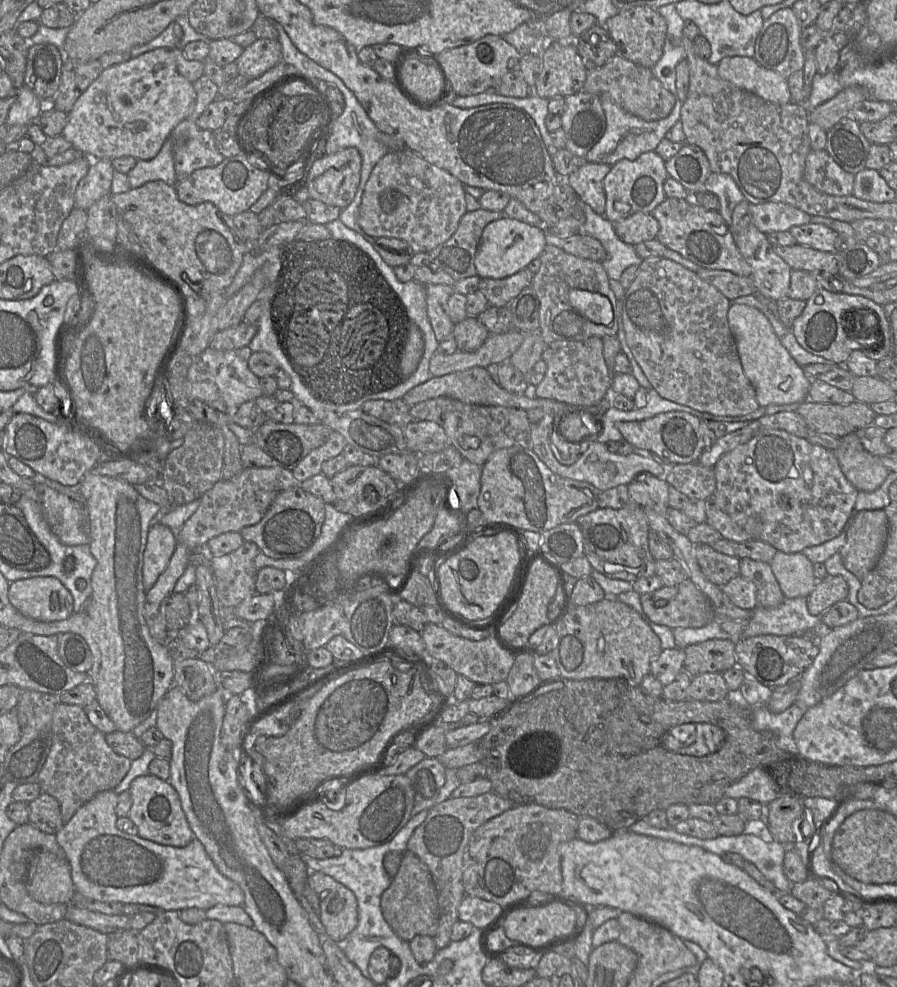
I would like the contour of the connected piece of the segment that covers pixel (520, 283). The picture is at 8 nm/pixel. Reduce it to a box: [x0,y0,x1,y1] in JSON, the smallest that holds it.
[477,266,533,307]

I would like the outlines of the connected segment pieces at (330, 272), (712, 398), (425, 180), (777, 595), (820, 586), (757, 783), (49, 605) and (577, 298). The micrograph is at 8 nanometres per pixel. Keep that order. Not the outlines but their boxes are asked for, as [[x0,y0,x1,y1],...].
[[270,239,410,413],[621,257,760,416],[358,150,467,253],[740,558,785,608],[807,576,849,616],[724,768,779,805],[10,577,73,622],[569,289,613,326]]

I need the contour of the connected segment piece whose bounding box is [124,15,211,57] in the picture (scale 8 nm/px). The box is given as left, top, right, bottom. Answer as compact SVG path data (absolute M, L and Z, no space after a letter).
M186 15L179 16L175 22L171 23L161 34L159 34L154 39L148 41L147 43L134 46L128 52L132 57L137 57L148 51L157 48L166 49L183 49L183 47L193 41L202 40L209 43L211 41L209 38L201 33L198 33L189 24Z

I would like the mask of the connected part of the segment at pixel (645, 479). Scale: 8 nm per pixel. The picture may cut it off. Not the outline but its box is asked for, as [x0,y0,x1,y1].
[627,475,670,515]

